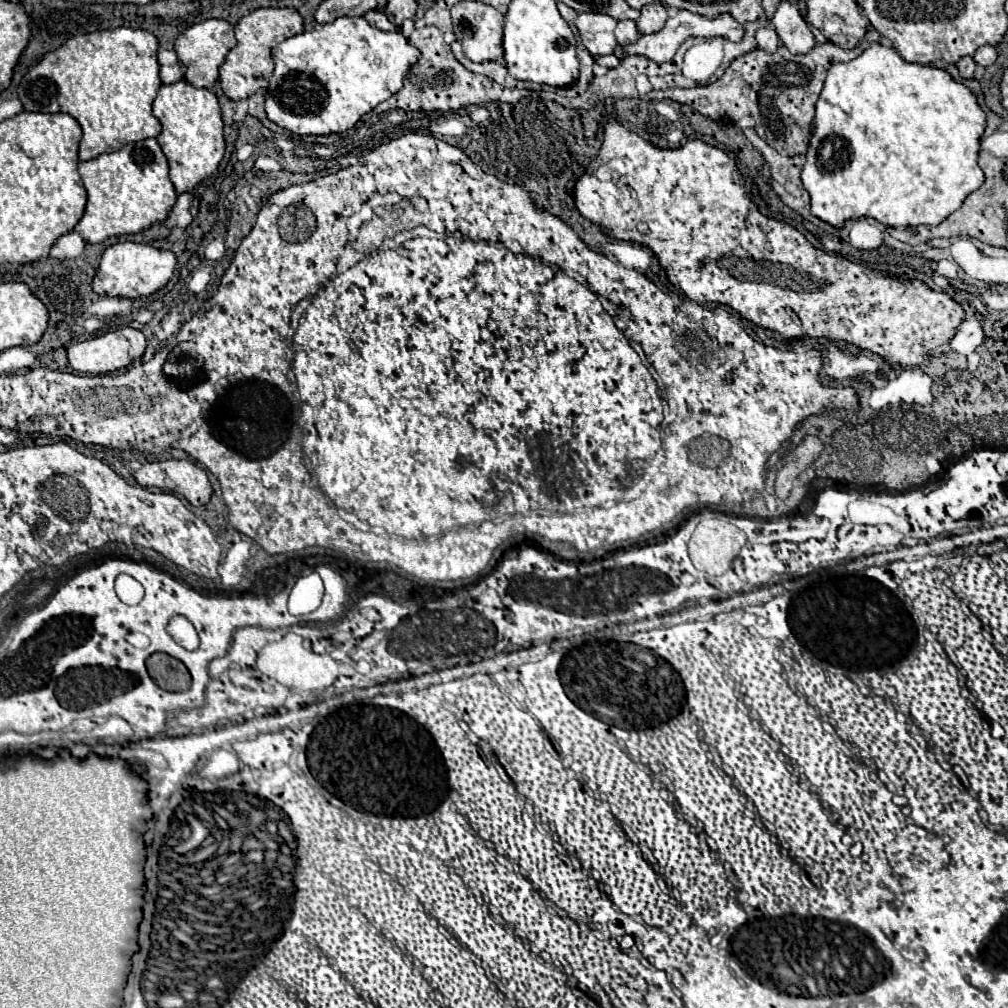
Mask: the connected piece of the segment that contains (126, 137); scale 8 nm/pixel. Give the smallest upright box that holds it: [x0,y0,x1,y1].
[17,27,161,161]

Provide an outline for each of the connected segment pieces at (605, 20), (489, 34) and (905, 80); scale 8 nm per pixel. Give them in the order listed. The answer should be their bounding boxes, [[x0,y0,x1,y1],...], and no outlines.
[[575,13,617,55],[451,1,503,63],[801,43,985,229]]

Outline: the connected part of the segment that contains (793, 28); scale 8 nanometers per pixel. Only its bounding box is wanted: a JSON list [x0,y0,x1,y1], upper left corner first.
[771,1,815,55]

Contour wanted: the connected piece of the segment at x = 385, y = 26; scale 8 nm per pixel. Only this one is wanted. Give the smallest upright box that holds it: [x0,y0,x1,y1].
[365,11,397,31]

